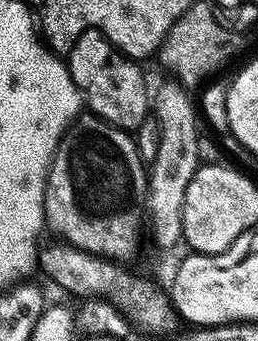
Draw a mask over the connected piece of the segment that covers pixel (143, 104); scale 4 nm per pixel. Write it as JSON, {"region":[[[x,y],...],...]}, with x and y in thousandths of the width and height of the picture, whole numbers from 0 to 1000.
{"region":[[[376,79],[333,85],[279,123],[279,147],[260,164],[264,211],[279,220],[287,249],[310,264],[337,323],[384,349],[407,349],[469,378],[523,378],[550,352],[581,337],[581,255],[558,246],[558,220],[543,211],[547,188],[531,176],[477,161]]]}

